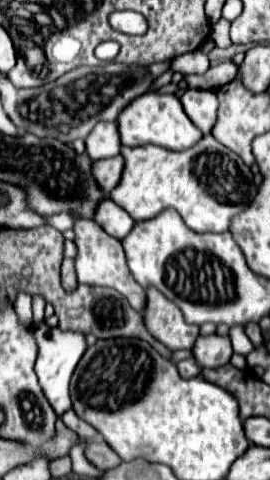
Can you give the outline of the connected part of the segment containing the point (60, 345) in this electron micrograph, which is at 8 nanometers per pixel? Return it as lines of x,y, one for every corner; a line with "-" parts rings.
35,323
33,327
35,331
35,339
39,343
39,355
37,355
37,363
35,363
35,373
39,377
39,385
49,401
49,405
53,407
53,411
61,417
67,409
71,409
71,397
69,397
69,381
73,377
73,371
79,363
79,359
83,357
87,345
85,345
85,335
83,333
75,333
75,331
61,331
59,327
47,327
45,323

